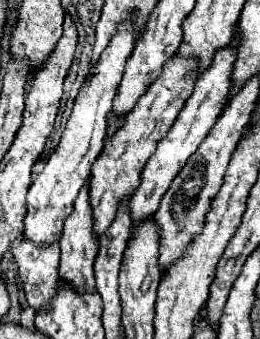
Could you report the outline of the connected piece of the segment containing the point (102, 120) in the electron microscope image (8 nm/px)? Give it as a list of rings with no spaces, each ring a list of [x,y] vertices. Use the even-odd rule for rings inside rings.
[[[127,20],[119,24],[119,32],[111,38],[111,44],[103,50],[101,58],[97,60],[95,72],[89,76],[89,82],[83,84],[75,100],[71,118],[67,122],[67,128],[61,136],[57,150],[51,154],[43,172],[29,188],[23,238],[31,240],[37,246],[55,244],[61,240],[63,220],[69,216],[79,190],[91,178],[91,164],[97,160],[99,152],[103,150],[103,140],[107,134],[107,114],[113,108],[113,98],[119,88],[127,56],[131,56],[133,52],[133,46],[135,46],[135,30],[133,30],[133,22]]]

